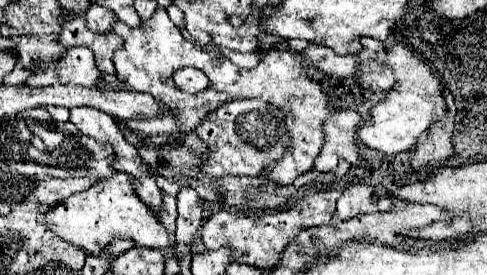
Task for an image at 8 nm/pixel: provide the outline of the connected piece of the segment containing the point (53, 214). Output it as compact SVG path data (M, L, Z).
M117 172L111 178L97 180L97 184L93 184L85 192L61 200L61 204L55 204L49 212L45 212L43 222L59 238L73 244L75 248L81 248L85 254L93 256L99 256L101 250L115 236L133 240L137 246L147 246L157 250L165 250L171 246L167 230L157 222L157 214L145 208L145 204L141 204L131 186L129 176L123 172Z

